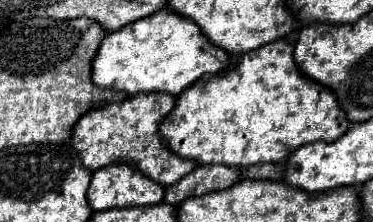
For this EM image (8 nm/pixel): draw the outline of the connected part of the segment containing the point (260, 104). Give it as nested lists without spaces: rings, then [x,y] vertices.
[[[286,39],[272,41],[270,45],[262,45],[246,55],[242,55],[236,67],[228,71],[220,71],[206,79],[196,81],[188,89],[184,89],[176,97],[174,109],[160,123],[158,133],[164,145],[178,157],[196,161],[198,165],[218,163],[230,167],[250,167],[258,163],[280,163],[294,149],[314,143],[314,141],[334,141],[342,133],[346,133],[346,117],[338,109],[334,101],[334,93],[326,93],[326,89],[318,89],[318,85],[310,85],[310,81],[302,81],[298,77],[298,69],[294,69],[294,47]]]

